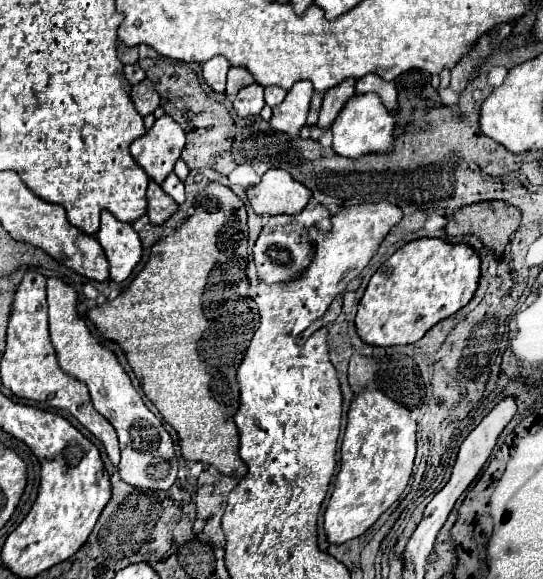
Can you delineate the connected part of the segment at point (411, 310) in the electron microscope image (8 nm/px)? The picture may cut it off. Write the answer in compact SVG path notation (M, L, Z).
M440 238L412 240L406 246L402 246L398 252L394 252L382 264L382 268L378 268L376 274L372 276L358 306L358 314L354 320L356 332L366 344L372 346L398 346L398 344L418 342L434 324L452 316L472 300L478 288L478 280L480 280L480 258L470 246L448 244Z

